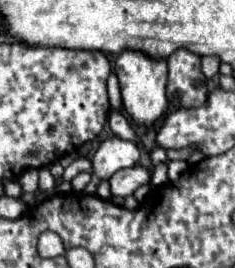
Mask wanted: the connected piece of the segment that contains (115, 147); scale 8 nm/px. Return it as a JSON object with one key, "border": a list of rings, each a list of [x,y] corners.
{"border":[[[117,136],[103,140],[91,158],[93,172],[91,172],[91,182],[87,184],[85,192],[95,194],[101,180],[109,180],[117,170],[135,166],[139,162],[139,154],[141,152],[133,142],[121,140]]]}

